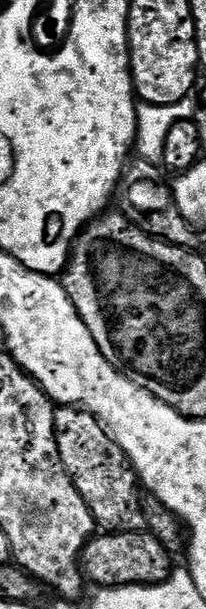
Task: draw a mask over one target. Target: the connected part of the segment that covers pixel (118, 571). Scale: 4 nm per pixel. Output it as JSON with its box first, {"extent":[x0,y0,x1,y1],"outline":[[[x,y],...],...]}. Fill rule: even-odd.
{"extent":[79,532,175,588],"outline":[[[142,532],[140,534],[98,533],[89,539],[89,543],[81,551],[79,559],[86,579],[90,583],[98,582],[96,585],[101,588],[111,586],[153,586],[157,582],[166,582],[175,566],[175,563],[172,561],[174,562],[174,559],[171,557],[169,550],[163,548],[161,541],[148,532]]]}

